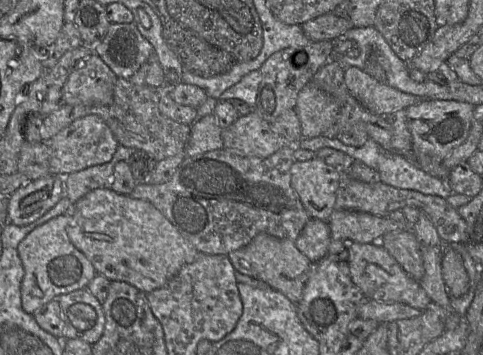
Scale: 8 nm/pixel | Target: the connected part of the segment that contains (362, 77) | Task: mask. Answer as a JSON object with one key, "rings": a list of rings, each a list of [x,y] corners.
{"rings":[[[346,67],[344,81],[351,95],[378,115],[386,116],[397,110],[406,110],[422,100],[376,80],[358,67]]]}

